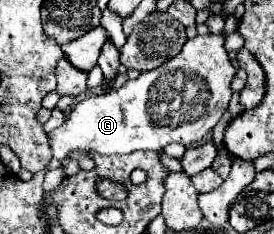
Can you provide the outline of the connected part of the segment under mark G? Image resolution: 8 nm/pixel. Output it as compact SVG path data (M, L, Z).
M196 36L184 44L178 56L160 68L142 72L118 90L78 102L64 124L48 134L52 156L64 160L76 150L114 156L136 150L162 150L170 142L196 144L216 126L228 108L234 74L236 68L224 48L224 36Z

